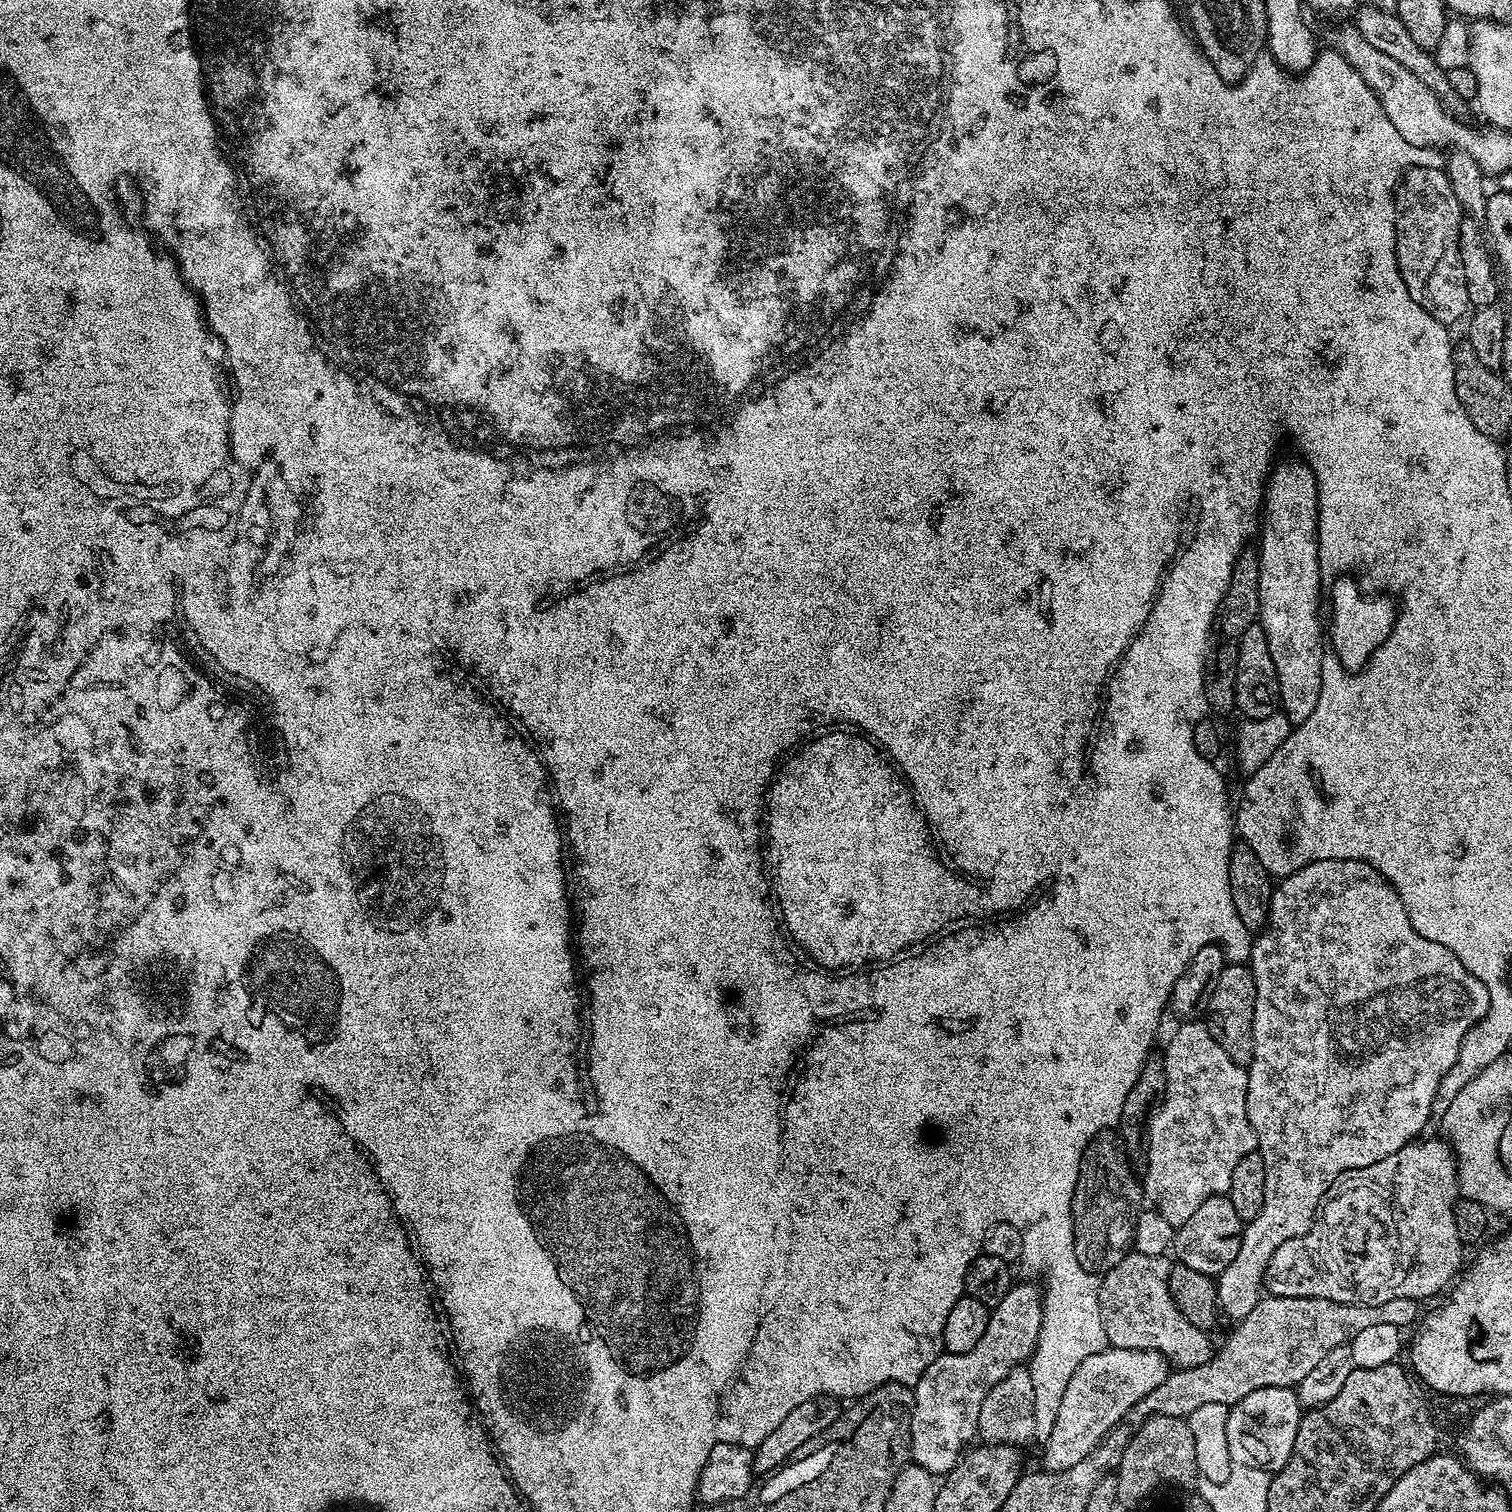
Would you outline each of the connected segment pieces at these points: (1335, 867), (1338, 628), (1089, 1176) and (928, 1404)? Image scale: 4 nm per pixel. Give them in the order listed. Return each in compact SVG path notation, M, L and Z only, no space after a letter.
M1357 860L1310 862L1302 866L1302 870L1294 870L1294 874L1283 877L1273 887L1268 922L1253 939L1250 967L1254 974L1256 997L1252 1027L1254 1054L1246 1066L1246 1114L1256 1135L1260 1157L1266 1166L1266 1198L1262 1198L1262 1210L1258 1210L1258 1218L1245 1223L1242 1242L1238 1246L1234 1262L1230 1262L1230 1266L1226 1266L1226 1270L1222 1270L1216 1280L1216 1303L1219 1311L1223 1315L1225 1312L1232 1322L1246 1318L1246 1314L1250 1314L1250 1310L1254 1310L1256 1303L1262 1299L1264 1271L1270 1258L1274 1258L1274 1250L1278 1250L1282 1242L1290 1242L1290 1238L1298 1238L1310 1231L1320 1206L1326 1199L1327 1190L1335 1180L1355 1168L1382 1162L1382 1158L1402 1150L1402 1146L1413 1143L1423 1133L1420 1131L1427 1126L1428 1119L1434 1116L1438 1086L1450 1066L1454 1066L1466 1034L1482 1018L1486 1018L1486 1014L1492 1009L1486 986L1478 982L1478 978L1474 978L1474 974L1470 974L1466 966L1462 966L1458 954L1438 942L1430 942L1430 938L1422 938L1422 934L1418 934L1418 930L1410 926L1406 906L1402 906L1402 898L1398 898L1395 886L1377 868Z
M1348 574L1333 579L1332 583L1332 625L1327 625L1326 636L1330 641L1331 651L1343 668L1349 672L1358 672L1371 660L1376 649L1383 648L1396 625L1397 605L1387 595L1372 594L1364 596L1364 592L1355 584Z
M1112 1134L1095 1136L1088 1143L1084 1152L1084 1160L1080 1163L1080 1177L1076 1183L1072 1197L1072 1229L1074 1230L1074 1254L1078 1254L1078 1262L1087 1272L1103 1274L1109 1272L1122 1258L1128 1255L1133 1247L1132 1235L1134 1226L1145 1203L1144 1189L1141 1181L1132 1173L1133 1161L1129 1160L1124 1145Z
M1013 1283L1012 1289L998 1302L998 1306L991 1309L986 1322L986 1334L966 1354L954 1354L953 1352L942 1354L930 1366L926 1366L924 1373L920 1375L920 1381L914 1386L912 1394L912 1417L910 1418L910 1449L911 1459L918 1466L922 1466L933 1476L943 1477L955 1464L958 1463L966 1449L977 1439L978 1410L986 1398L986 1394L1006 1374L1010 1374L1012 1368L1021 1367L1025 1362L1031 1361L1032 1351L1040 1342L1040 1327L1042 1326L1042 1314L1044 1313L1044 1297L1041 1289L1032 1284Z

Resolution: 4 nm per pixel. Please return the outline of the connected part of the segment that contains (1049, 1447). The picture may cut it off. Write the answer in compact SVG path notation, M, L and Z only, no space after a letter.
M1111 1346L1102 1349L1098 1354L1090 1354L1090 1358L1085 1358L1070 1374L1070 1382L1066 1382L1066 1394L1062 1394L1062 1406L1058 1406L1058 1418L1054 1418L1054 1430L1050 1438L1043 1441L1044 1464L1043 1467L1049 1472L1058 1470L1070 1470L1070 1466L1082 1462L1104 1441L1104 1436L1114 1425L1120 1423L1131 1413L1134 1405L1150 1390L1162 1386L1166 1382L1170 1365L1159 1352L1150 1352L1142 1350L1122 1350Z

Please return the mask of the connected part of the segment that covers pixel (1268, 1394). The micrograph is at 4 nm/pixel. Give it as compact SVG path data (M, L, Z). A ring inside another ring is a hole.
M1263 1388L1246 1394L1228 1409L1226 1443L1230 1445L1233 1465L1250 1466L1274 1474L1286 1466L1290 1450L1294 1450L1294 1438L1298 1438L1298 1426L1302 1407L1297 1393L1290 1388Z

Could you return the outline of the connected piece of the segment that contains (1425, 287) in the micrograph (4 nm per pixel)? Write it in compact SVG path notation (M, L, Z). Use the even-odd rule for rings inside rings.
M1419 164L1409 168L1396 185L1398 270L1402 274L1402 282L1406 282L1406 290L1410 290L1410 298L1414 298L1414 302L1418 302L1418 306L1422 306L1422 310L1426 310L1426 314L1430 314L1440 324L1452 326L1455 320L1463 321L1470 312L1466 294L1466 274L1462 274L1462 254L1458 244L1460 221L1465 219L1466 213L1454 194L1454 186L1450 186L1447 171L1443 167L1427 168L1426 165Z

